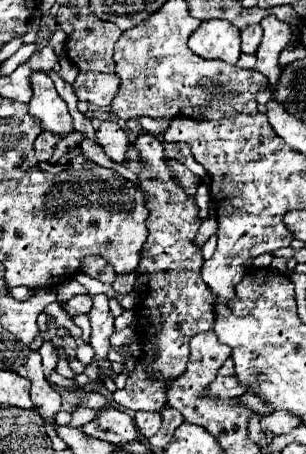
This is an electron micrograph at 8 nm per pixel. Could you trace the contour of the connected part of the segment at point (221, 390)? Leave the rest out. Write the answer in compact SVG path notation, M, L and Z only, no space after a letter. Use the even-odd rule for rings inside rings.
M227 358L225 364L219 368L215 382L211 382L211 386L207 386L207 394L211 394L213 398L235 398L235 396L245 394L245 390L235 380L235 370L233 370L231 358Z

